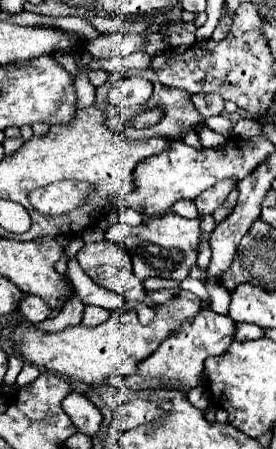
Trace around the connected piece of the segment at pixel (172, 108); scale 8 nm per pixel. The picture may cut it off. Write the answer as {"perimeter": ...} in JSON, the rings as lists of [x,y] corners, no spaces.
{"perimeter":[[[154,83],[154,93],[148,99],[148,107],[162,107],[164,117],[152,127],[138,129],[138,139],[154,135],[182,139],[186,129],[196,129],[200,123],[204,123],[204,117],[200,117],[190,101],[190,93],[184,93],[184,89],[166,89],[162,83]]]}

